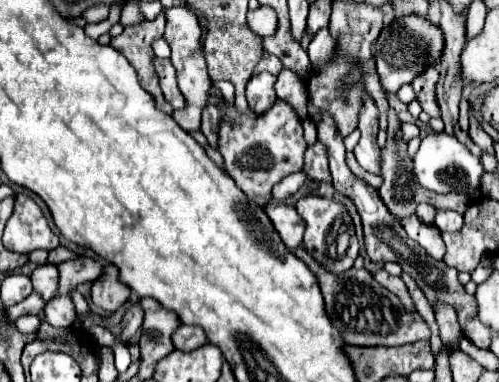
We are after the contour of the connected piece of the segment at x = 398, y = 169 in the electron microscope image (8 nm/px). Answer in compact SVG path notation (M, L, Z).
M392 108L388 110L388 142L386 142L386 148L382 150L382 178L384 178L384 184L378 190L378 194L380 194L382 202L386 204L386 208L392 212L392 216L398 218L400 222L402 222L402 218L412 216L416 212L418 202L446 202L446 208L458 210L456 194L436 194L436 192L430 192L430 190L422 188L414 180L414 176L412 176L412 160L406 154L406 144L402 142L402 134L400 134L400 122L398 122Z

